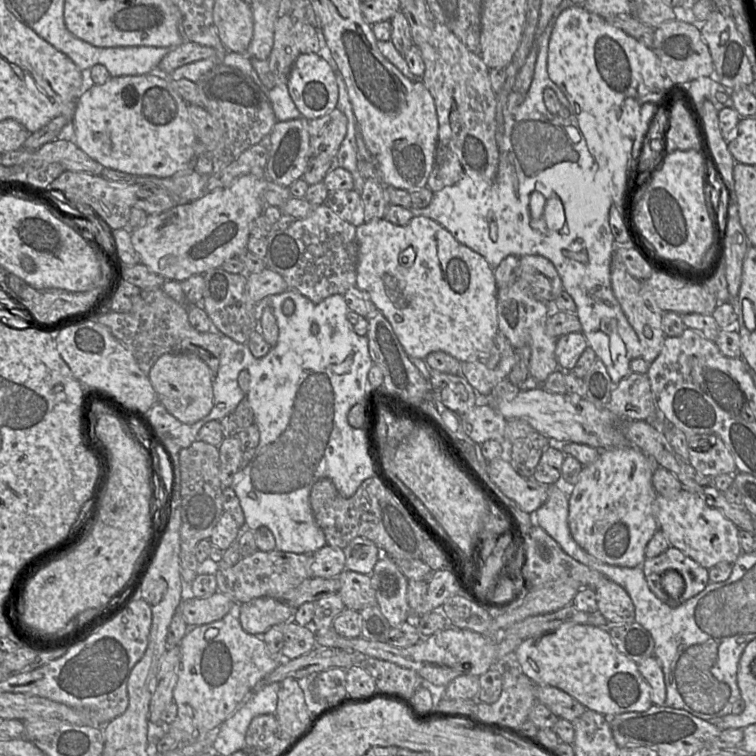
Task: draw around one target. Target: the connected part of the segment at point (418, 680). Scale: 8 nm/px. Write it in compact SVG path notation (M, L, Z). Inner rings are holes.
M366 657L358 666L373 677L378 690L398 692L411 698L424 685L424 679L417 672L392 662Z

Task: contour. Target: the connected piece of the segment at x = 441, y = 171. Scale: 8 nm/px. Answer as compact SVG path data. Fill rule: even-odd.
M435 21L430 39L418 46L425 64L421 81L431 93L438 118L438 141L433 169L427 181L427 187L437 192L456 184L464 177L492 182L499 166L499 146L497 142L496 93L489 79L490 69L479 55L469 51L445 25Z

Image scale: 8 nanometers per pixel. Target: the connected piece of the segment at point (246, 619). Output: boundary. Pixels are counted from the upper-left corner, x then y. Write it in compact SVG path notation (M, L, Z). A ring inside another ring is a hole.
M259 597L238 605L238 618L245 632L261 636L270 627L292 620L294 610L282 600Z

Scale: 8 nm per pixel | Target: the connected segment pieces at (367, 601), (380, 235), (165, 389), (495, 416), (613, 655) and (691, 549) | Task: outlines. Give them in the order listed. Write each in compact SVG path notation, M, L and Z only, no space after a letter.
M344 570L337 577L341 584L337 593L346 609L360 611L367 606L376 605L370 575Z
M413 216L410 222L405 226L394 225L385 218L365 222L356 227L356 238L358 242L356 287L369 294L377 309L380 310L390 322L404 351L411 359L419 358L425 360L430 353L442 351L460 362L465 362L467 360L473 360L474 357L478 355L484 355L491 349L494 337L498 332L498 288L493 274L494 270L492 270L487 261L480 254L459 243L452 234L440 224L424 216Z
M169 352L161 355L152 366L148 378L157 393L158 402L182 423L196 423L213 408L213 375L196 353Z
M475 405L468 413L459 415L466 434L477 444L488 440L505 442L506 421L494 406Z
M568 623L523 640L514 655L522 672L536 685L559 688L586 709L605 717L644 712L653 705L651 687L640 674L638 664L617 650L606 628Z
M686 489L673 497L658 495L654 501L654 514L658 529L663 532L669 545L704 568L710 569L721 562L734 564L742 553L738 538L739 528L718 510L709 507L698 495Z

